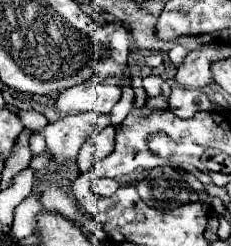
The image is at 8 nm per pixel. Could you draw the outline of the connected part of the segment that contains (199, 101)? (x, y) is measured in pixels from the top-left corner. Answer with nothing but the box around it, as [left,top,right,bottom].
[167,85,213,119]

